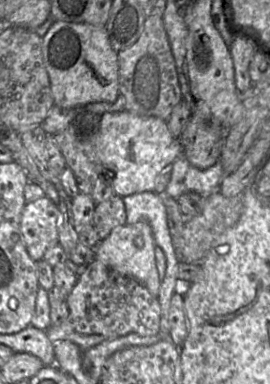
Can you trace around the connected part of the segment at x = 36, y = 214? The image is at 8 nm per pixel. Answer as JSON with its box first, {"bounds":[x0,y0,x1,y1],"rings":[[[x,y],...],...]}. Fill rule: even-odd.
{"bounds":[20,197,59,262],"rings":[[[48,197],[28,202],[21,215],[20,230],[30,257],[38,262],[46,250],[59,243],[59,209]]]}

